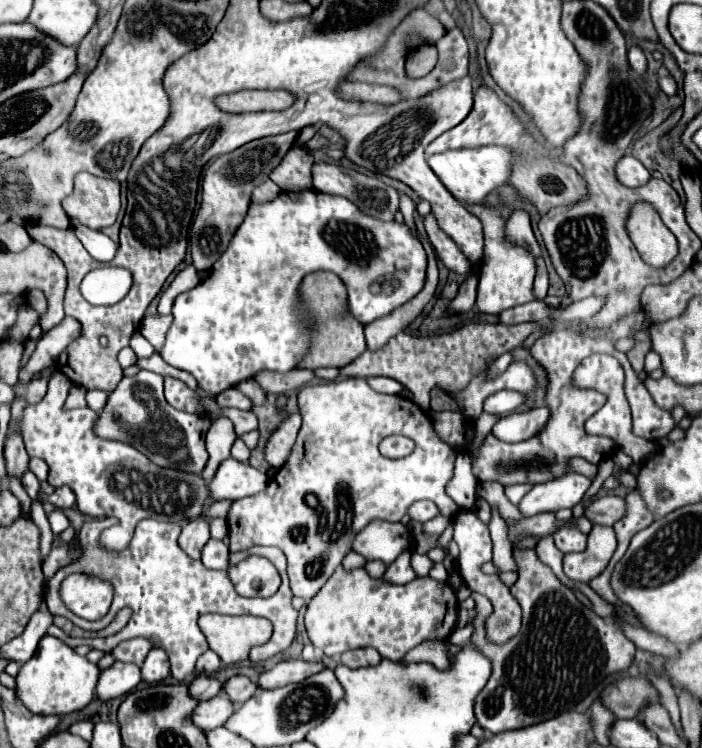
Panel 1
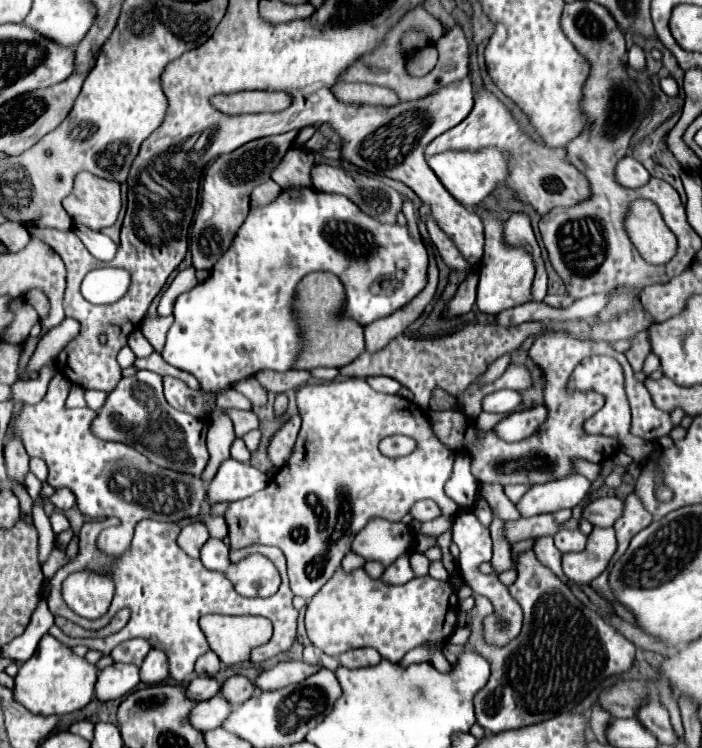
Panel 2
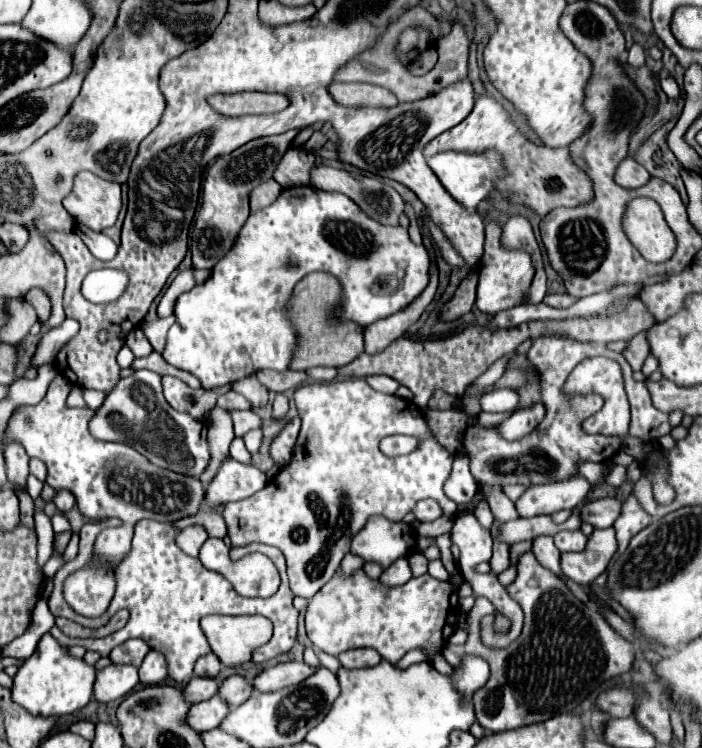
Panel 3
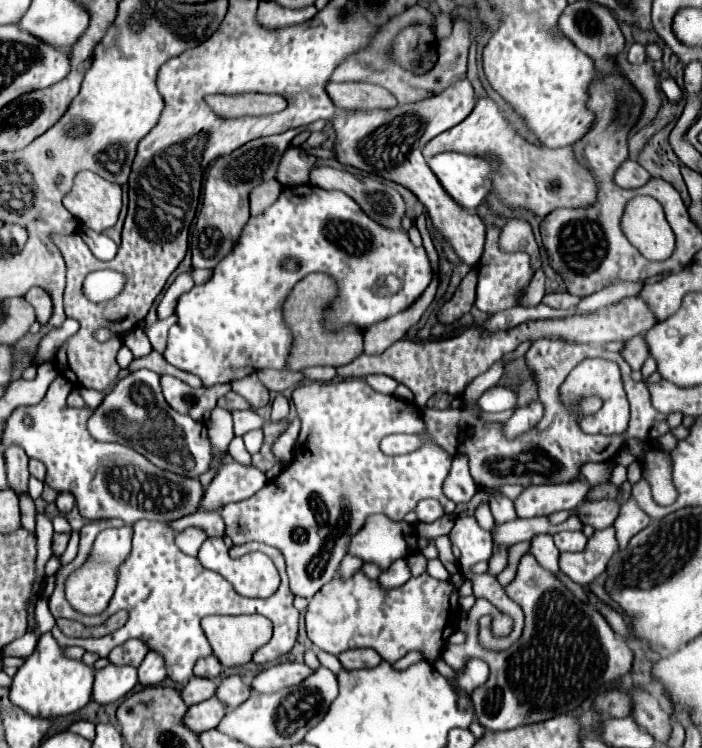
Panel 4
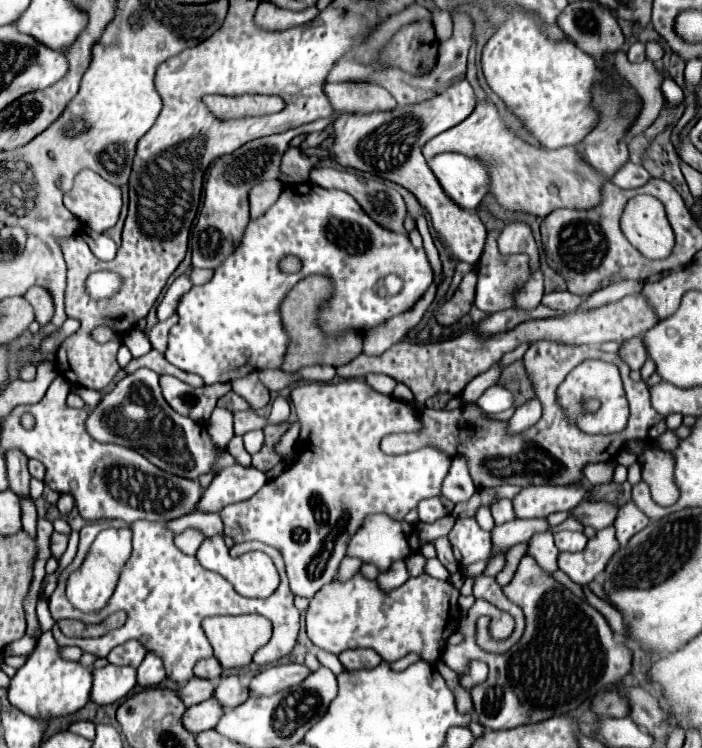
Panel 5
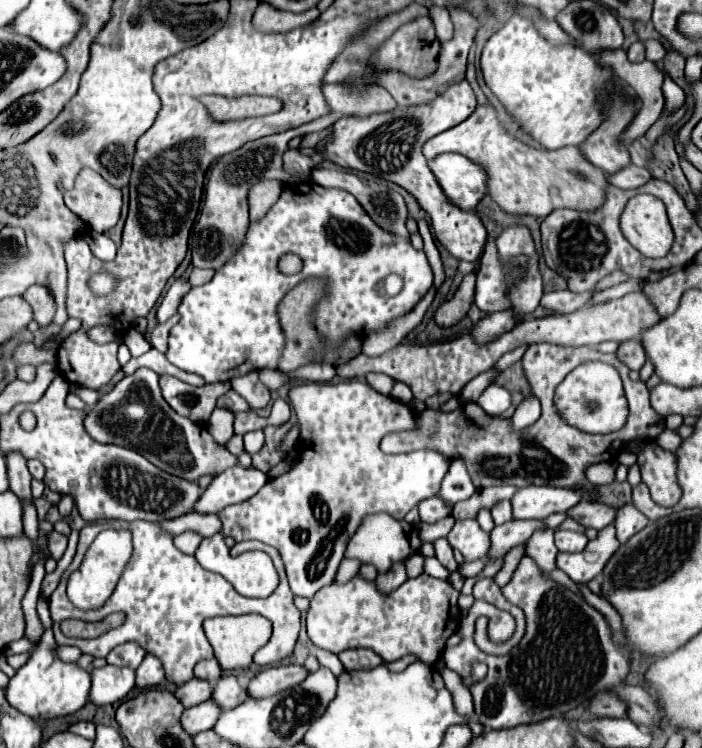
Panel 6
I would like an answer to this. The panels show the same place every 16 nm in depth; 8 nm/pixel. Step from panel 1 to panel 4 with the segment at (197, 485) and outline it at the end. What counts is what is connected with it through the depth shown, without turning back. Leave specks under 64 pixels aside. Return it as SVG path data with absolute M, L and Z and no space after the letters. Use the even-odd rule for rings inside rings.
M58 374L44 400L34 406L16 408L8 418L2 444L20 444L30 458L42 460L48 470L46 484L56 492L68 490L74 494L80 514L88 520L120 518L124 524L132 526L142 518L174 522L182 516L198 512L204 498L204 488L198 478L162 470L124 444L94 440L86 428L86 420L92 416L92 410L68 408L66 386L72 384L62 374ZM26 416L32 418L32 424L24 424Z

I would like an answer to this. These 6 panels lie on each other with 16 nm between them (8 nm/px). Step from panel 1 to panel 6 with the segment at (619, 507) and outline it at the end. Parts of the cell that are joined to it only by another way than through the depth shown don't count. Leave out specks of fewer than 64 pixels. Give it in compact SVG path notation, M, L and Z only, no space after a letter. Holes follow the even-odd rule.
M582 500L580 504L576 504L576 508L568 510L568 516L572 516L582 526L592 526L596 530L602 530L614 522L616 508L610 504L604 504L604 502Z

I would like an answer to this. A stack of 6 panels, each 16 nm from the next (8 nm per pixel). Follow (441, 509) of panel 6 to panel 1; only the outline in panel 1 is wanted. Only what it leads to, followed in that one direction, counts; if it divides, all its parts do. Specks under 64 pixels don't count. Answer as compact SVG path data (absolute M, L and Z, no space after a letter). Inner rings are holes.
M422 500L422 502L414 502L414 504L408 508L406 514L410 516L410 520L416 520L416 522L426 522L426 520L438 516L436 506L434 506L432 502L426 502L426 500Z

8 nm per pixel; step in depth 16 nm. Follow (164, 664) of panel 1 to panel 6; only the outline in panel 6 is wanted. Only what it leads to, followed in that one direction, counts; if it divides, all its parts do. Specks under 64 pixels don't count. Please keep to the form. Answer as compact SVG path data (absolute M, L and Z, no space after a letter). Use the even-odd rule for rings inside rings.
M146 654L142 664L136 668L136 686L146 690L152 686L158 686L164 680L164 668L160 660L152 654Z

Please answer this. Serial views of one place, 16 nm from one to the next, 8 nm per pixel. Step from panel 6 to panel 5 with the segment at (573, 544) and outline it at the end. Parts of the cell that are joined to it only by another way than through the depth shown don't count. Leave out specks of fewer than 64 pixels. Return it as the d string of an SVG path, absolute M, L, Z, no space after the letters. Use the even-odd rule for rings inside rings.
M564 530L564 532L554 534L554 542L560 552L580 552L580 550L584 550L588 538L582 532L566 532Z

